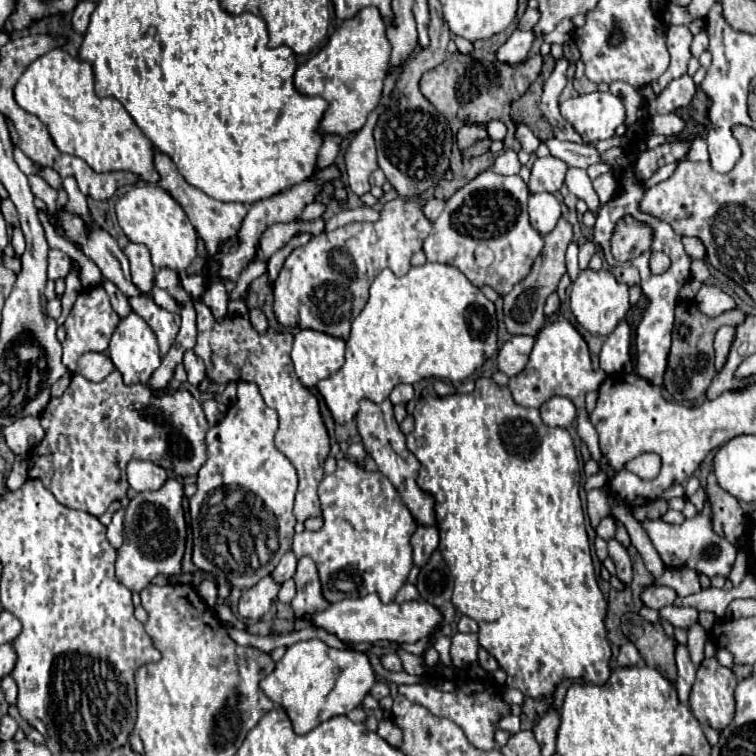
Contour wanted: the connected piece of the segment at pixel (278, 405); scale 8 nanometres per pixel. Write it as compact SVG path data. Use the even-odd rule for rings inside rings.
M159 269L155 273L155 287L165 289L177 305L193 303L197 313L197 345L195 353L205 361L205 375L209 383L237 383L249 381L259 387L263 401L279 413L279 431L275 435L275 447L295 465L299 475L299 489L295 497L295 517L297 521L305 521L307 517L321 517L321 507L317 499L317 487L323 479L323 463L329 455L329 433L321 417L319 399L301 385L293 371L291 363L291 333L277 333L267 329L267 333L257 333L249 319L241 315L227 315L225 319L215 319L211 309L203 303L193 299L179 283L179 277L171 269Z

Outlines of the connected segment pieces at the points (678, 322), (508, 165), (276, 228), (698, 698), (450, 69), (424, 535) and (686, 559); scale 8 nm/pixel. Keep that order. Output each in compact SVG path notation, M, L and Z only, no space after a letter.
M685 299L677 303L675 309L675 327L673 327L673 347L669 353L669 363L665 371L665 389L673 395L675 401L695 401L701 397L707 387L711 385L715 373L713 361L715 361L715 351L713 351L713 337L719 327L723 325L741 325L745 321L745 313L741 309L731 309L719 317L707 317L699 311L697 303L693 299Z
M511 149L503 151L503 153L495 159L493 171L497 171L499 175L517 175L517 173L521 171L521 161L519 161L517 153L511 151Z
M318 218L309 222L291 221L291 223L275 223L271 225L263 235L261 235L261 243L257 245L257 253L255 259L261 261L269 261L269 257L281 249L293 235L297 233L311 233L313 235L321 234L325 229L325 221Z
M715 657L703 659L689 695L689 707L693 715L699 721L707 719L713 729L727 727L735 711L735 685L737 677L731 669L723 667Z
M515 19L515 23L501 35L475 41L471 53L467 55L457 53L453 59L437 65L435 69L427 71L421 77L421 93L437 107L437 111L445 115L453 131L457 131L463 121L487 123L491 119L509 119L511 101L519 99L529 89L529 85L537 79L543 63L541 55L527 59L519 67L501 63L497 59L497 49L509 39L509 33L517 29L517 21L519 19Z
M417 525L413 537L411 537L411 547L413 547L413 561L417 567L423 567L429 559L429 555L437 549L439 545L439 531L437 527L431 525Z
M705 501L705 507L701 513L697 513L693 519L685 519L681 525L669 525L661 519L657 519L657 521L647 519L647 521L641 521L641 525L647 531L653 547L657 549L665 567L691 567L691 569L705 573L707 577L715 577L715 575L729 577L731 567L735 563L737 549L727 539L719 537L713 531L709 501Z

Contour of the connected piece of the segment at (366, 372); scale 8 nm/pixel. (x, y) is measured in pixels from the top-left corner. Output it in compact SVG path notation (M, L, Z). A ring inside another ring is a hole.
M425 263L421 267L411 267L403 277L395 277L391 269L383 269L375 277L369 293L367 305L351 323L345 365L317 383L335 423L349 423L357 413L359 401L365 397L373 403L383 403L389 399L393 387L401 383L417 383L423 379L457 383L468 379L497 351L495 305L481 293L481 289L471 285L457 267Z

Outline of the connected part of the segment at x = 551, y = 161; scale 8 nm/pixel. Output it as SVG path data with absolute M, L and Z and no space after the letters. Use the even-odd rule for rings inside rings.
M543 157L537 159L531 171L529 179L529 191L531 193L557 193L563 187L563 179L567 173L567 165L557 157Z

